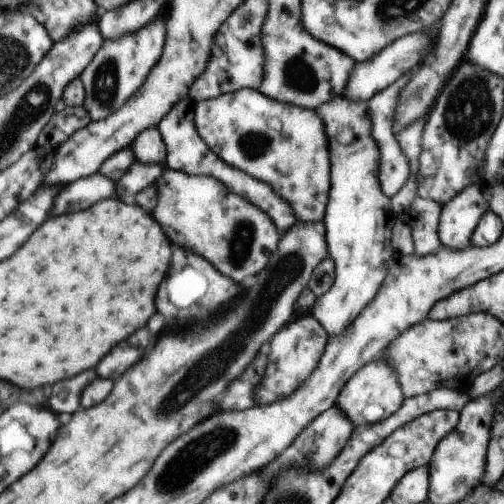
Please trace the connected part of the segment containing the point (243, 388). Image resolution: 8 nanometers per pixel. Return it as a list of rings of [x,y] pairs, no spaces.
[[[258,356],[254,368],[242,376],[242,380],[234,380],[234,388],[226,392],[226,400],[222,400],[224,410],[246,410],[252,408],[252,398],[254,398],[254,388],[264,376],[266,368],[266,356]]]

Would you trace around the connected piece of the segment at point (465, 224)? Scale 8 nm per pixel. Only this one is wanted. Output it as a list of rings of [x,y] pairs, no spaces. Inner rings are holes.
[[[470,185],[441,207],[438,234],[442,245],[453,249],[472,245],[471,236],[489,208],[484,187]]]

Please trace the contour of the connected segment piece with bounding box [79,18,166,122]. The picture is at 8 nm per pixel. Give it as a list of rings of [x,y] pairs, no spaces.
[[[158,18],[154,24],[142,28],[136,34],[102,43],[102,48],[94,56],[93,62],[79,76],[85,85],[86,93],[82,107],[86,109],[92,122],[108,118],[137,94],[148,79],[149,72],[160,62],[164,38],[166,38],[166,24],[162,18]]]

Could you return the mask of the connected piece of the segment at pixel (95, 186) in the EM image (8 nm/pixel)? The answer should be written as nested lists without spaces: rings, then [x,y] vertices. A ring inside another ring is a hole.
[[[102,174],[90,175],[76,180],[74,184],[64,186],[64,190],[56,197],[54,214],[66,214],[76,210],[86,210],[98,200],[106,200],[114,196],[114,182]]]

